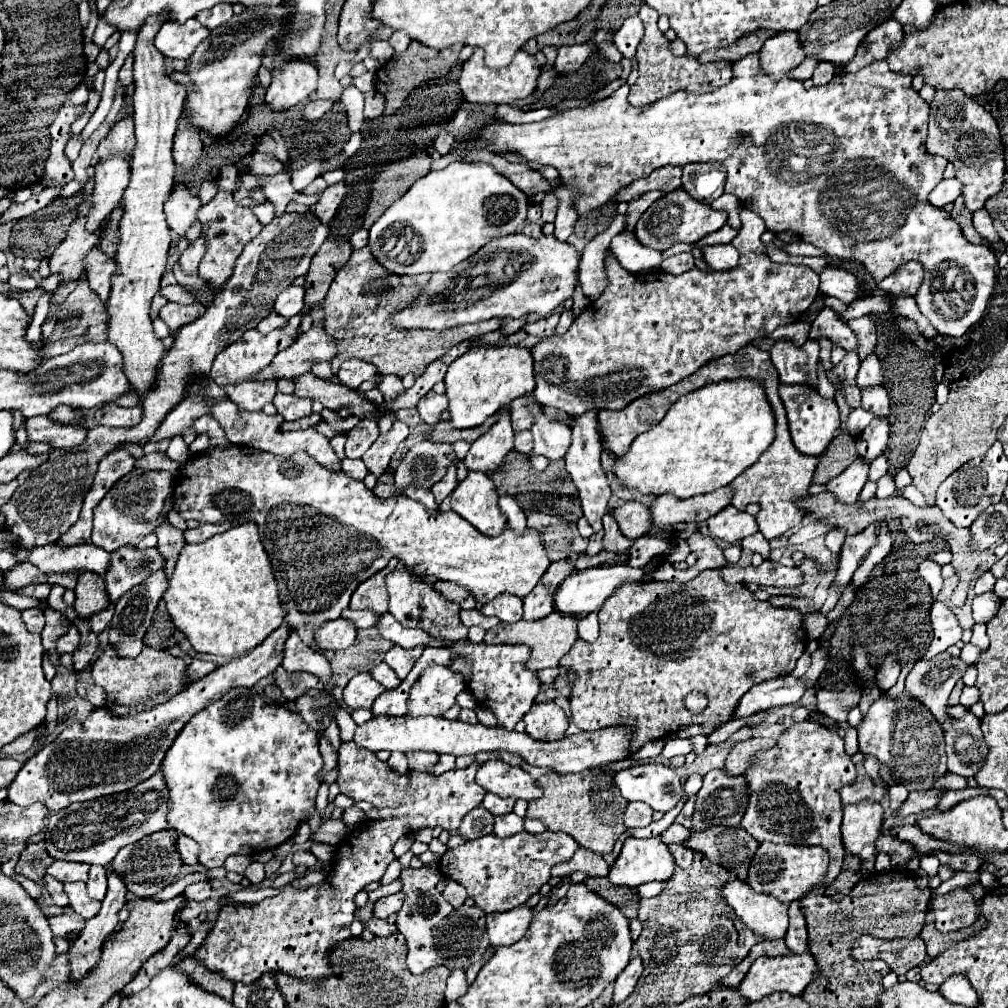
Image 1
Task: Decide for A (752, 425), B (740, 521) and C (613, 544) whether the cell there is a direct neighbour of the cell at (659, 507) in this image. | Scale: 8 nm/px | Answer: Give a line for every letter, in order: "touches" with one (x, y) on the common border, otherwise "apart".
A: touches (691, 496)
B: touches (717, 512)
C: apart

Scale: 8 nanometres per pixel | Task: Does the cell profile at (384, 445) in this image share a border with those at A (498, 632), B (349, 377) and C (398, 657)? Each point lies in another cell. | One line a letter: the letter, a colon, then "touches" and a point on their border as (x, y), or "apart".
A: apart
B: apart
C: apart

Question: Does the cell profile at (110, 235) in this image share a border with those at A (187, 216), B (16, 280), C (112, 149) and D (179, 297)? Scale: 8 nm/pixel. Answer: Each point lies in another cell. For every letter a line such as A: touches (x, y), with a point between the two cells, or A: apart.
A: apart
B: apart
C: apart
D: apart

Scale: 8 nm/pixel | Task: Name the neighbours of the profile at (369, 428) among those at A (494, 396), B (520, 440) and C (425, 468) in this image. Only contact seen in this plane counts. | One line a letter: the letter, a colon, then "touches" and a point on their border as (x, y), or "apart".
A: apart
B: apart
C: apart

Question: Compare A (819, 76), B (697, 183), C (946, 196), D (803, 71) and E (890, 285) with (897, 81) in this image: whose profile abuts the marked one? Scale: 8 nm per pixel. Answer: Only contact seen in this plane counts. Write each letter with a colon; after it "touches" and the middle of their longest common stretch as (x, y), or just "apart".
A: touches (824, 83)
B: touches (712, 161)
C: touches (929, 195)
D: touches (794, 78)
E: touches (900, 264)

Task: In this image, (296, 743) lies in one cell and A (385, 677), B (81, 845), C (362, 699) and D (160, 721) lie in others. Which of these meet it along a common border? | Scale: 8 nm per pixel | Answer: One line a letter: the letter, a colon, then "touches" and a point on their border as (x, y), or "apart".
A: apart
B: touches (167, 798)
C: apart
D: touches (194, 714)

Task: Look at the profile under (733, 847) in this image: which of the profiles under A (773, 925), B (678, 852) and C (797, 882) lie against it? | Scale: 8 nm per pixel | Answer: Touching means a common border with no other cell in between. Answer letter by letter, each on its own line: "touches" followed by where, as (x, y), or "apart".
A: touches (739, 879)
B: touches (689, 848)
C: touches (750, 862)

